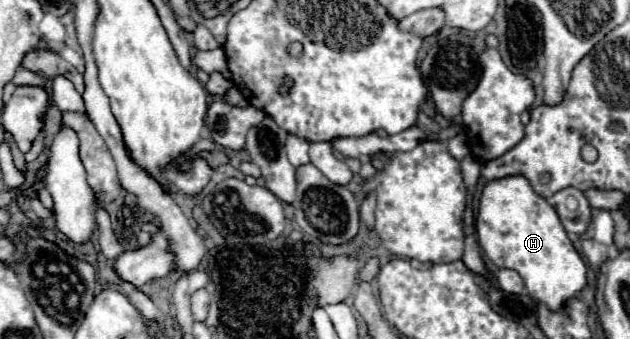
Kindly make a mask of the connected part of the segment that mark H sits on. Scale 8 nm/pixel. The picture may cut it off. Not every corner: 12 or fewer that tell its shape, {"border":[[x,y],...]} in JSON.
{"border":[[523,175],[485,185],[477,237],[563,311],[587,267]]}

